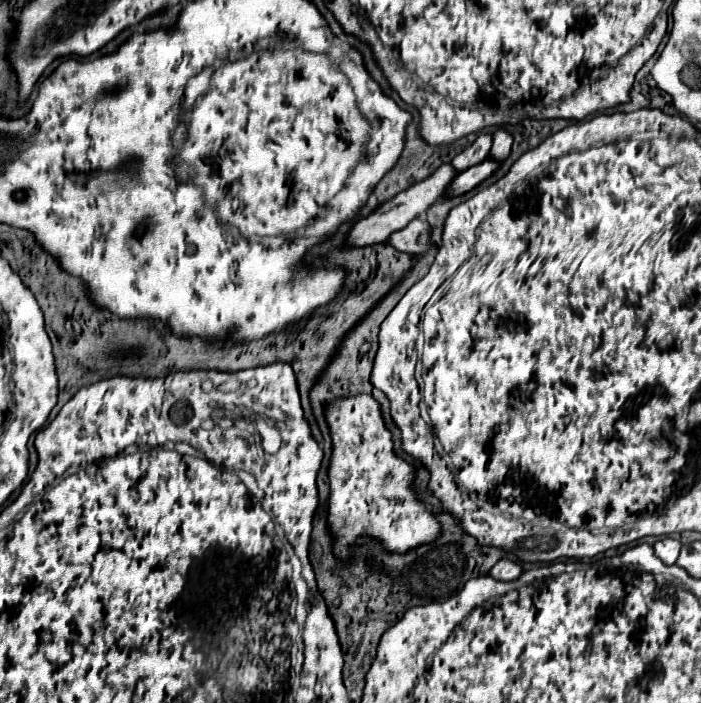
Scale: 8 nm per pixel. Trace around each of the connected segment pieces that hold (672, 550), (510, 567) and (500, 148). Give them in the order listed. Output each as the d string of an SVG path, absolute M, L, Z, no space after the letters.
M665 538L665 540L655 542L653 550L665 564L675 564L675 560L679 556L679 550L681 550L681 542L675 540L675 538Z
M499 560L491 570L489 576L493 576L495 580L515 580L517 576L521 576L521 566L511 562L511 560Z
M503 128L495 130L495 134L493 134L491 158L495 158L495 160L505 160L505 158L509 156L509 152L511 152L511 146L513 146L513 136L511 136L507 130L503 130Z

